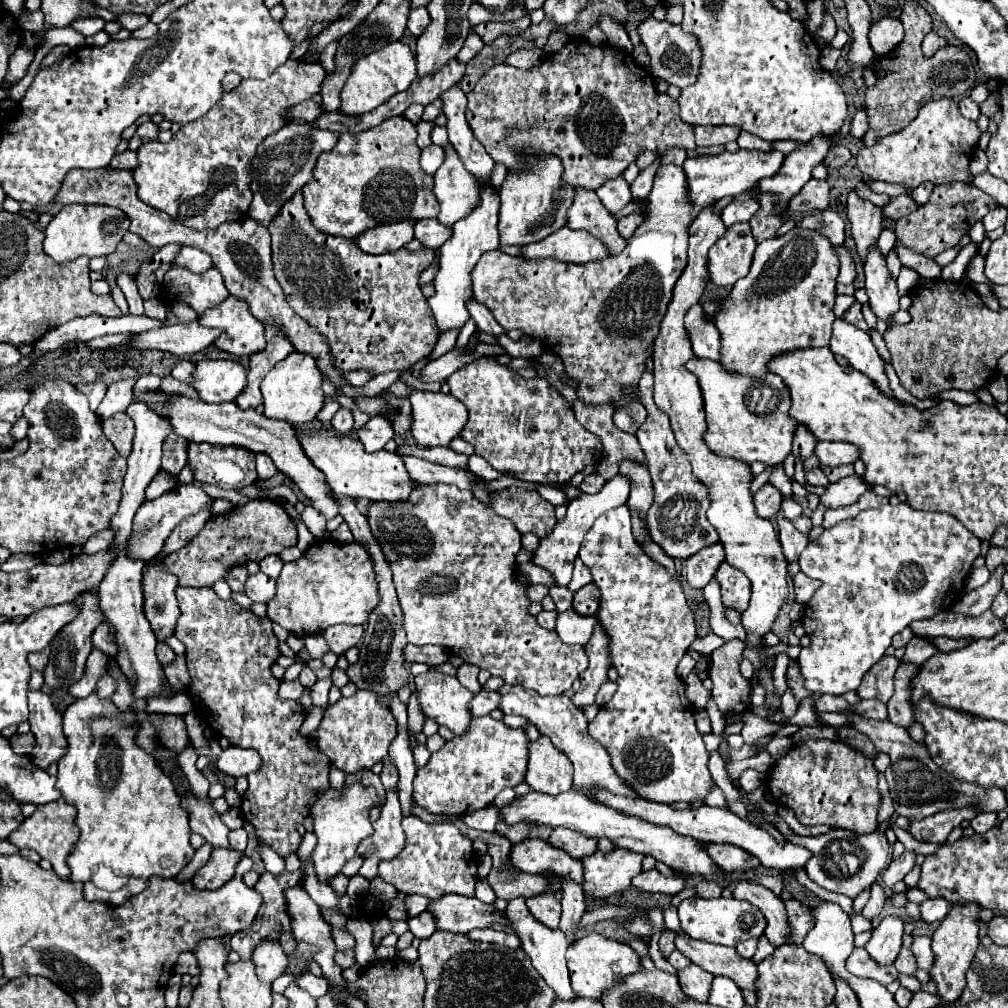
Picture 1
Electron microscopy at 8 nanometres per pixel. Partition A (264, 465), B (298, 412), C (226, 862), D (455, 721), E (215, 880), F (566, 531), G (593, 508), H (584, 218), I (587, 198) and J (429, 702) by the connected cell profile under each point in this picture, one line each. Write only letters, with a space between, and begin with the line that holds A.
A
B
C E
D J
F G
H I

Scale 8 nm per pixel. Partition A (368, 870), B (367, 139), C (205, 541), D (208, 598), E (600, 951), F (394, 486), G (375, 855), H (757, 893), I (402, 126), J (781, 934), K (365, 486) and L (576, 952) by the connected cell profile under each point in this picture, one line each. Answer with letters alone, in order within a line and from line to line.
A G
B I
C
D
E L
F K
H J

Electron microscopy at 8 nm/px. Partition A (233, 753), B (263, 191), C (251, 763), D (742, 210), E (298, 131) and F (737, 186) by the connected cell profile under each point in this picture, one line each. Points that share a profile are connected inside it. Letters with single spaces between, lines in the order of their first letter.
A C
B E
D
F

